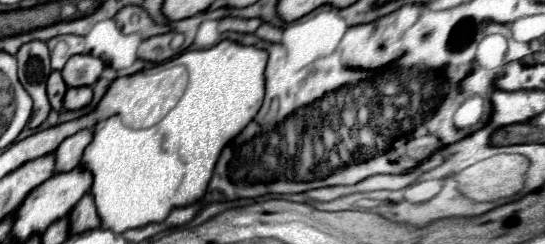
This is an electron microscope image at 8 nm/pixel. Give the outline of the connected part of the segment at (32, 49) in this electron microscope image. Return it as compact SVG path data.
M30 41L18 49L16 59L18 59L18 77L24 89L34 99L34 109L28 127L36 129L52 109L46 95L46 77L50 77L52 73L50 51L44 41Z

